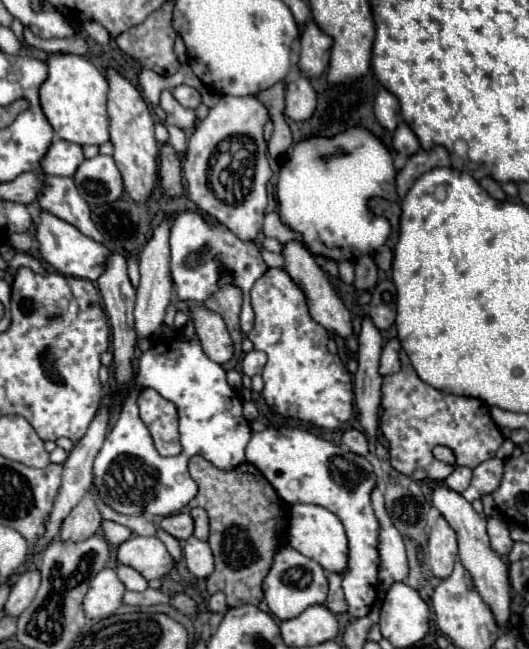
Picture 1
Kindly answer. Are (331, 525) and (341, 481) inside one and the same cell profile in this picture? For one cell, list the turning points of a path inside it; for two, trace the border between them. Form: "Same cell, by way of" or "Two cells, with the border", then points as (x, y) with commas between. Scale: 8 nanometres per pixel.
Two cells, with the border (296, 504), (319, 505), (324, 507), (324, 509), (328, 509), (328, 511), (332, 511), (334, 515), (340, 518), (348, 538), (348, 561)

